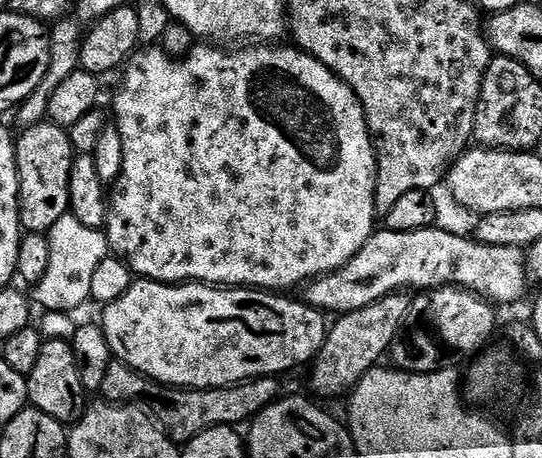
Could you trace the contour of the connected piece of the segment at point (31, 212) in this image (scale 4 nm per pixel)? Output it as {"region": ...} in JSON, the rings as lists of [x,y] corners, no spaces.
{"region":[[[42,121],[26,126],[22,135],[16,136],[17,167],[21,178],[21,226],[29,233],[48,233],[57,221],[70,214],[69,177],[75,150],[70,139],[70,132],[64,126],[50,121]]]}

